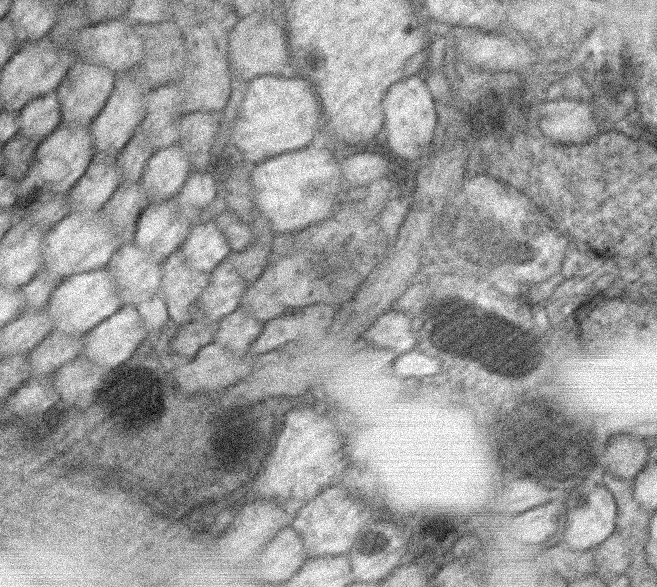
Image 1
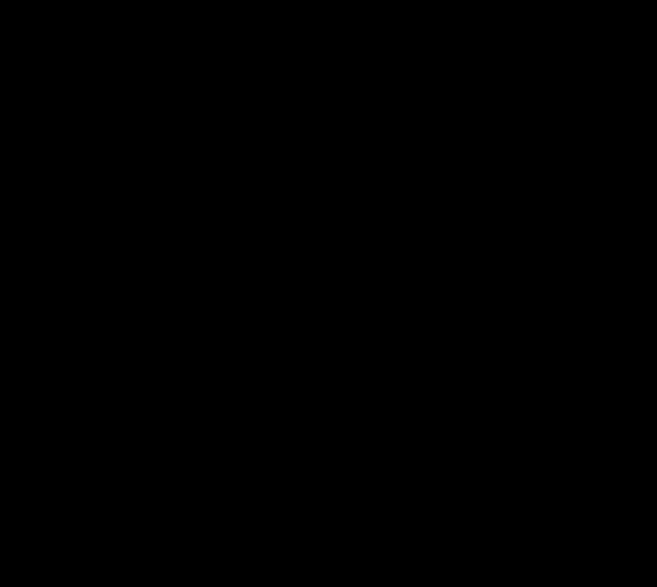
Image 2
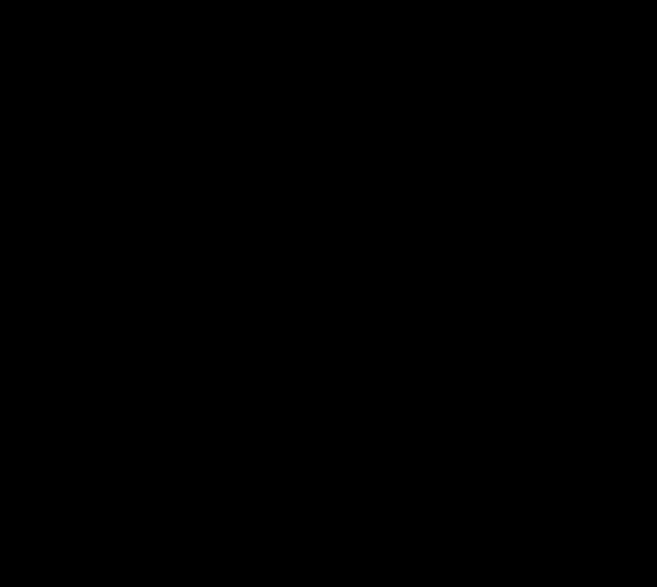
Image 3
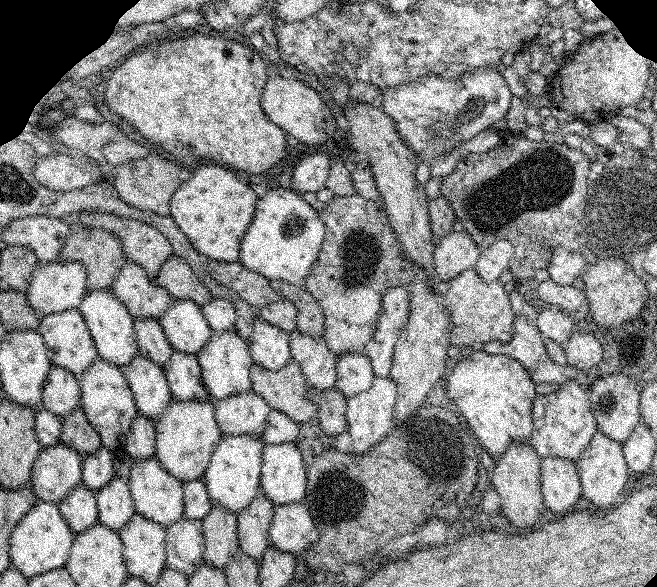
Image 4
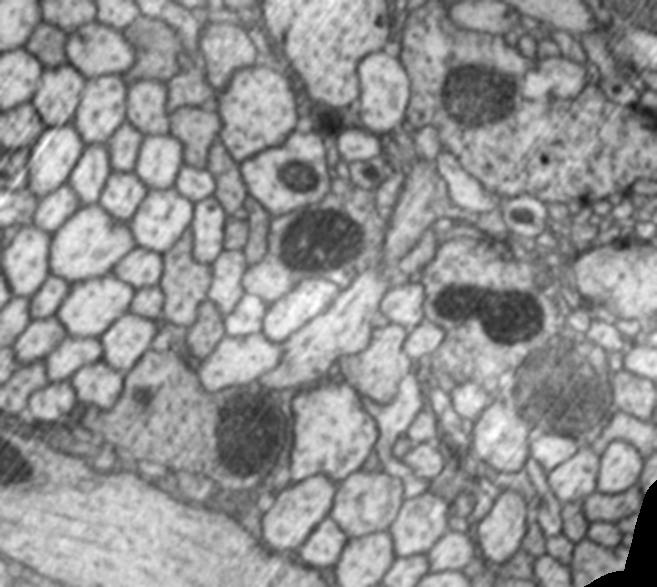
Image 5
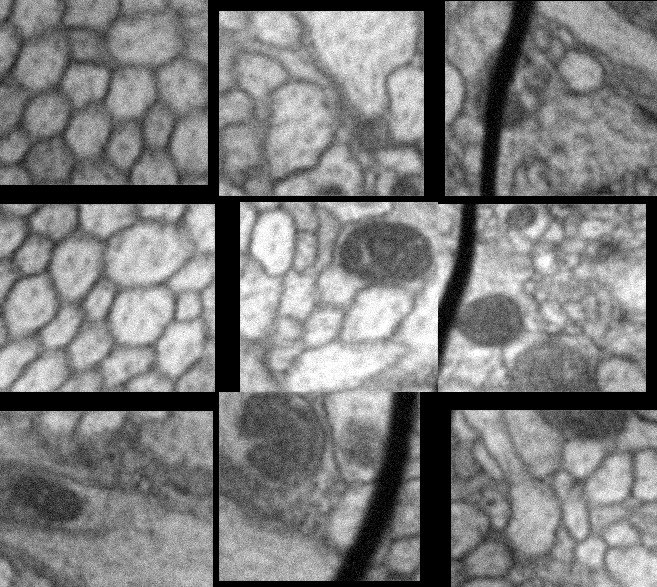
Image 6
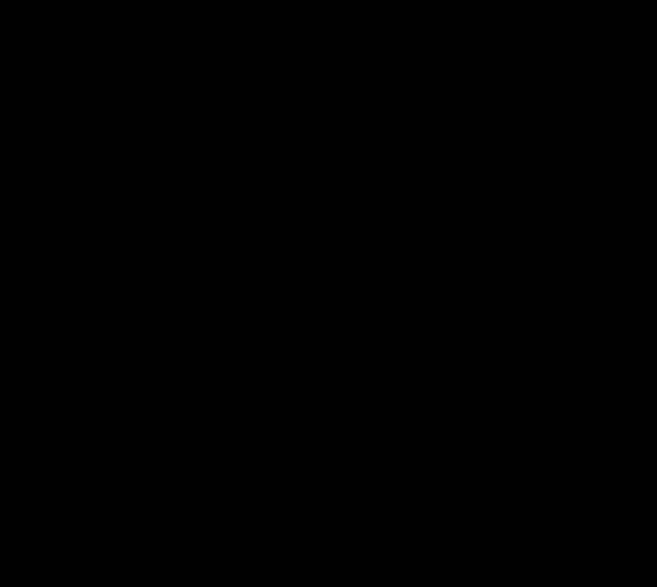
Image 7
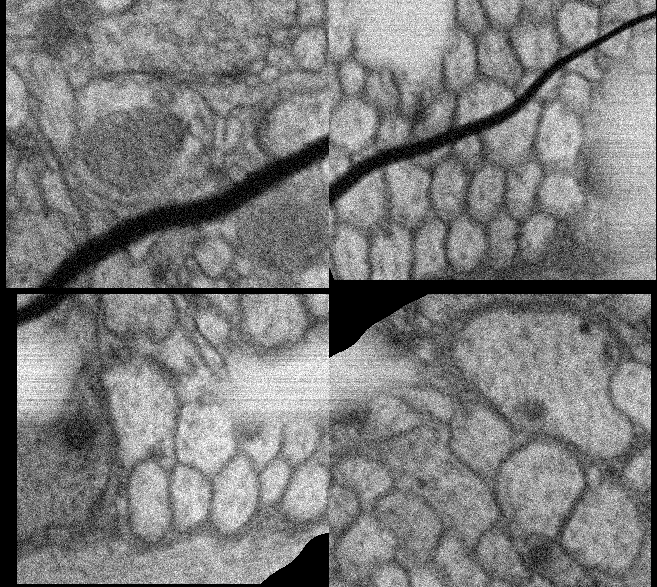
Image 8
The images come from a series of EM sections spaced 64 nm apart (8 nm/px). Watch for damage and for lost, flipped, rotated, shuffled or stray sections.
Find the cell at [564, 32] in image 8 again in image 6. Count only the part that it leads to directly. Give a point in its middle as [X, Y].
[275, 239]

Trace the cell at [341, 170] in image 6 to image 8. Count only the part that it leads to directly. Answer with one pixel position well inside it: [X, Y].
[606, 531]

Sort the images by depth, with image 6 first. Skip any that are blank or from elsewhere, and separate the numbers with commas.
6, 5, 4, 1, 8

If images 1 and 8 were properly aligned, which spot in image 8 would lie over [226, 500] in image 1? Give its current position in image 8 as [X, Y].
[112, 484]

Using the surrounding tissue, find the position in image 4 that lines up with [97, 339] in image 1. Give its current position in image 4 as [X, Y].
[271, 494]

